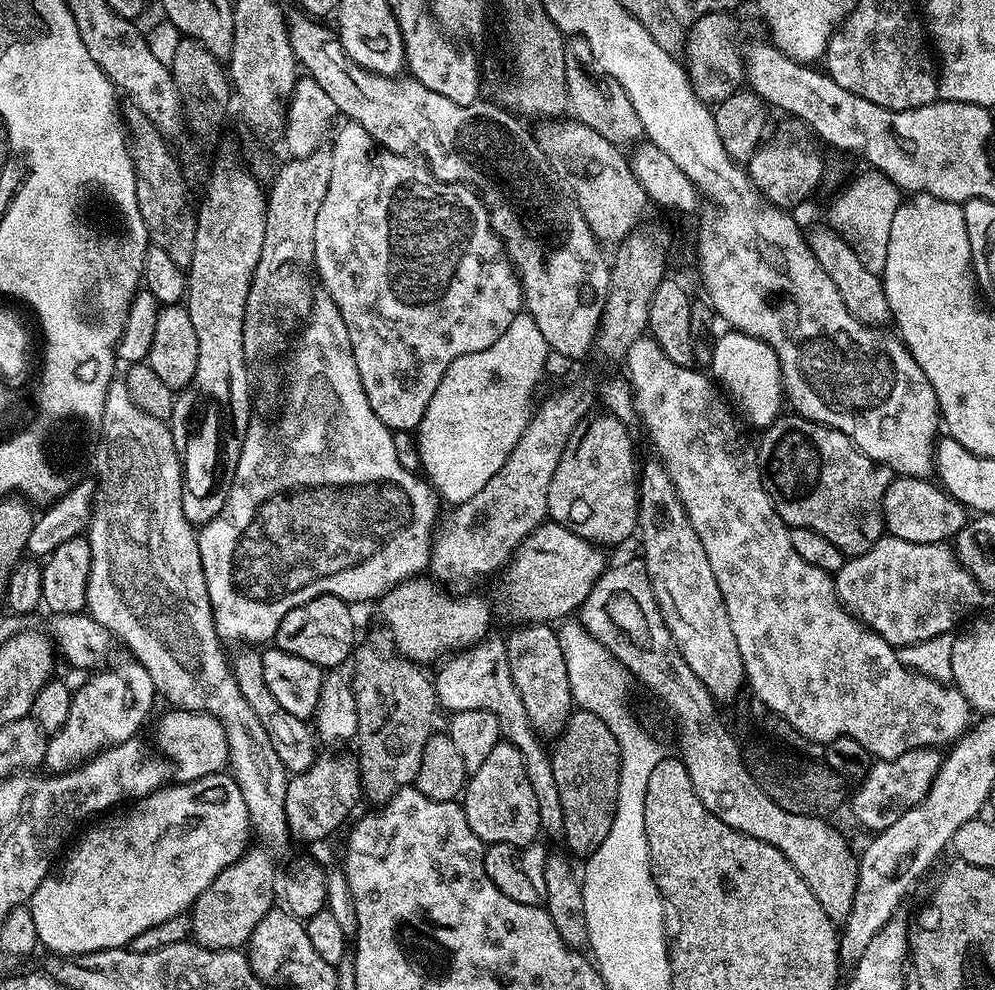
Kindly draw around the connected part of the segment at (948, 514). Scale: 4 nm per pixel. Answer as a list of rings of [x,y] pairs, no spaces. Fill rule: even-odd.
[[[897,475],[884,494],[884,527],[887,535],[902,538],[902,542],[938,544],[951,541],[964,529],[969,519],[965,507],[928,478]]]

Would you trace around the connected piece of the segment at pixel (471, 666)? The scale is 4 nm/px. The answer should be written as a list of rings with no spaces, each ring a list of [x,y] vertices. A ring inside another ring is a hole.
[[[485,639],[472,645],[471,648],[453,655],[452,660],[437,676],[436,699],[441,709],[448,708],[449,713],[462,710],[482,710],[494,714],[500,727],[501,737],[514,745],[524,759],[524,765],[530,778],[530,786],[534,790],[534,798],[538,798],[538,814],[540,830],[546,837],[557,842],[564,838],[564,819],[562,818],[562,798],[558,798],[558,786],[554,786],[552,758],[540,746],[537,729],[533,728],[532,720],[522,706],[522,698],[514,686],[514,678],[510,678],[510,662],[508,661],[508,645],[503,639]]]

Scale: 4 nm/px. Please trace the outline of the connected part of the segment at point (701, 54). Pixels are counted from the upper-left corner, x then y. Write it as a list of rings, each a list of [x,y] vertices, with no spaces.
[[[727,12],[704,14],[692,24],[686,34],[682,56],[687,74],[695,95],[707,104],[725,103],[744,80],[743,57],[739,46],[736,46],[738,24],[733,18]]]

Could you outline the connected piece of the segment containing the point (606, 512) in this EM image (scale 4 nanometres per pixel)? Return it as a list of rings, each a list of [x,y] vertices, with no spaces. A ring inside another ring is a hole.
[[[616,414],[589,415],[581,420],[566,442],[566,450],[558,462],[548,487],[548,516],[566,530],[597,546],[620,544],[638,528],[638,471],[632,440]]]

